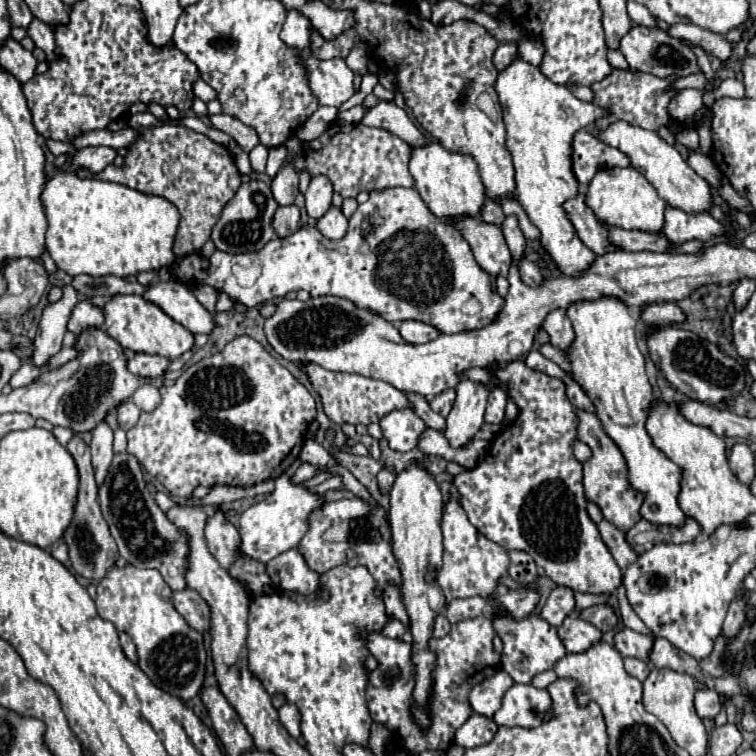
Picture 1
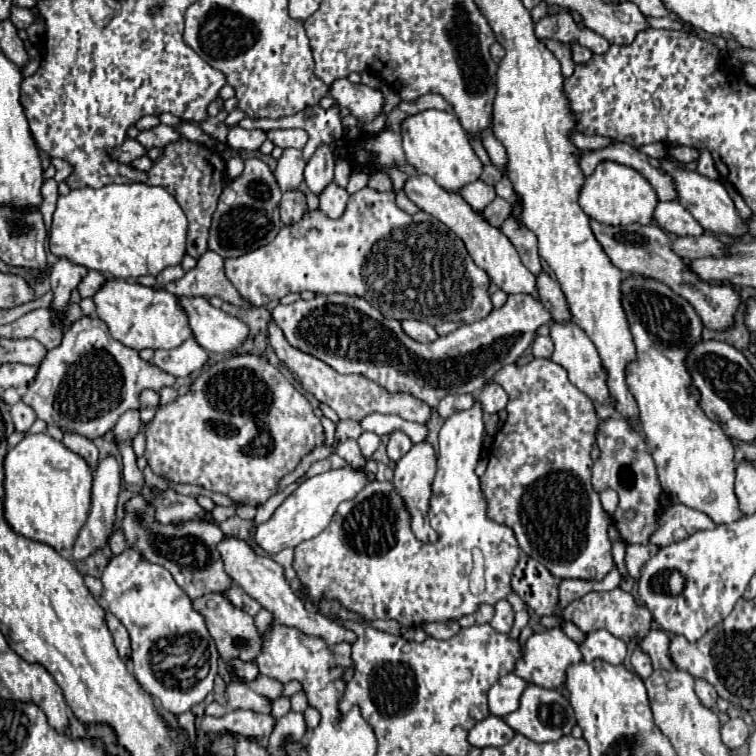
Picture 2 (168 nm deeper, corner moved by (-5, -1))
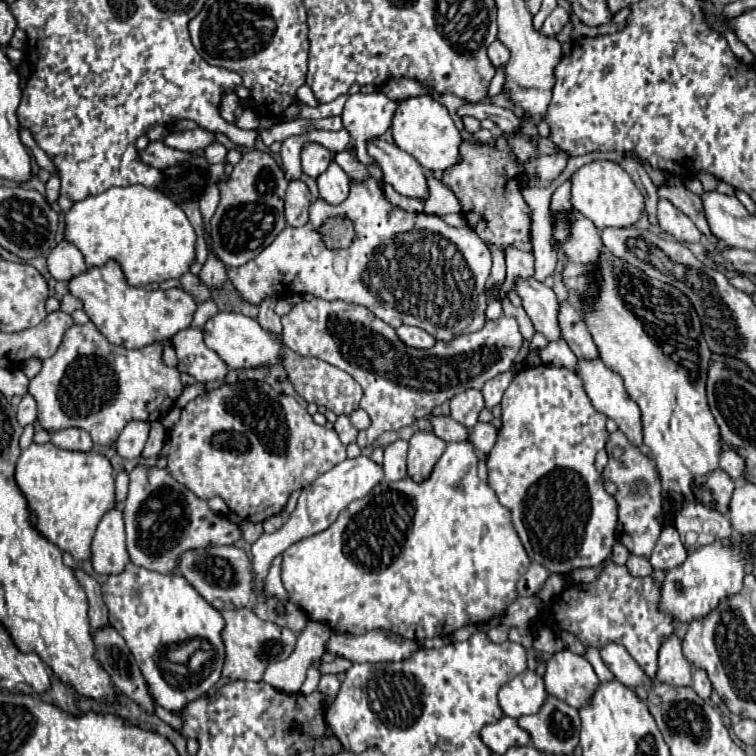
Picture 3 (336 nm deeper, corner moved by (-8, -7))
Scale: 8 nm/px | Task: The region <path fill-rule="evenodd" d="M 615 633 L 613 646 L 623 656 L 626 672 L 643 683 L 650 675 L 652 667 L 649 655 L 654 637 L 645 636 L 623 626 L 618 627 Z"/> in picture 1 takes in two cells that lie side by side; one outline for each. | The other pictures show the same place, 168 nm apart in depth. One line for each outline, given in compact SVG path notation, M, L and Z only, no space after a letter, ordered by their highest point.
M620 626L614 634L616 650L623 658L634 657L649 663L650 649L653 646L654 637L648 637L631 628Z
M634 657L623 658L623 660L626 672L628 672L630 676L638 679L640 683L643 683L646 677L650 675L652 666L645 660L639 660L639 658Z

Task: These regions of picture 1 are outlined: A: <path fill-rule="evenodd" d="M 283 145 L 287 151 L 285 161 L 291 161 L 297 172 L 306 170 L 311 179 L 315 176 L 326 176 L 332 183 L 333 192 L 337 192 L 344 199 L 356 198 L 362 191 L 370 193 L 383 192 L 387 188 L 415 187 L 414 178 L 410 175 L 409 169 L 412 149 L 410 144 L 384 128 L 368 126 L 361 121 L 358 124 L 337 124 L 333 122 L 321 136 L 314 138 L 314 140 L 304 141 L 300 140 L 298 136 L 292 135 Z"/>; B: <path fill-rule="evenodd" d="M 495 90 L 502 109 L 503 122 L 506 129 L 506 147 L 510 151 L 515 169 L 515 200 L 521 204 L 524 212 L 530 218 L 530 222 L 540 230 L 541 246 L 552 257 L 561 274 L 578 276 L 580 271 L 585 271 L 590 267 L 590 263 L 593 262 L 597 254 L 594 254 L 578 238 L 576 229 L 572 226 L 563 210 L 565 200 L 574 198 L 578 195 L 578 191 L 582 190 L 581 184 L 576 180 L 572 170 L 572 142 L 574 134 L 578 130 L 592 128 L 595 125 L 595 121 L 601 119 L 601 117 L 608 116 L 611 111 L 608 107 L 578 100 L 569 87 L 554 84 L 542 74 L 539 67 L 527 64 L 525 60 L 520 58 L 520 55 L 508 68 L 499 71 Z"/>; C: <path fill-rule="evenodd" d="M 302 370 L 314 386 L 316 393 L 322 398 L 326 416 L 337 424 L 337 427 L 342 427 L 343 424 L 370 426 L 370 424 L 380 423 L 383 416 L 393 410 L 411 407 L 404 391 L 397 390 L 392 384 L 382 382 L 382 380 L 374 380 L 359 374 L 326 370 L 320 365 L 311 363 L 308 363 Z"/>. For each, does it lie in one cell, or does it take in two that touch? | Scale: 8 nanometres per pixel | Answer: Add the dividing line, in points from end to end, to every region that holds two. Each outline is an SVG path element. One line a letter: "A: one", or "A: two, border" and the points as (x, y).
A: one
B: one
C: one

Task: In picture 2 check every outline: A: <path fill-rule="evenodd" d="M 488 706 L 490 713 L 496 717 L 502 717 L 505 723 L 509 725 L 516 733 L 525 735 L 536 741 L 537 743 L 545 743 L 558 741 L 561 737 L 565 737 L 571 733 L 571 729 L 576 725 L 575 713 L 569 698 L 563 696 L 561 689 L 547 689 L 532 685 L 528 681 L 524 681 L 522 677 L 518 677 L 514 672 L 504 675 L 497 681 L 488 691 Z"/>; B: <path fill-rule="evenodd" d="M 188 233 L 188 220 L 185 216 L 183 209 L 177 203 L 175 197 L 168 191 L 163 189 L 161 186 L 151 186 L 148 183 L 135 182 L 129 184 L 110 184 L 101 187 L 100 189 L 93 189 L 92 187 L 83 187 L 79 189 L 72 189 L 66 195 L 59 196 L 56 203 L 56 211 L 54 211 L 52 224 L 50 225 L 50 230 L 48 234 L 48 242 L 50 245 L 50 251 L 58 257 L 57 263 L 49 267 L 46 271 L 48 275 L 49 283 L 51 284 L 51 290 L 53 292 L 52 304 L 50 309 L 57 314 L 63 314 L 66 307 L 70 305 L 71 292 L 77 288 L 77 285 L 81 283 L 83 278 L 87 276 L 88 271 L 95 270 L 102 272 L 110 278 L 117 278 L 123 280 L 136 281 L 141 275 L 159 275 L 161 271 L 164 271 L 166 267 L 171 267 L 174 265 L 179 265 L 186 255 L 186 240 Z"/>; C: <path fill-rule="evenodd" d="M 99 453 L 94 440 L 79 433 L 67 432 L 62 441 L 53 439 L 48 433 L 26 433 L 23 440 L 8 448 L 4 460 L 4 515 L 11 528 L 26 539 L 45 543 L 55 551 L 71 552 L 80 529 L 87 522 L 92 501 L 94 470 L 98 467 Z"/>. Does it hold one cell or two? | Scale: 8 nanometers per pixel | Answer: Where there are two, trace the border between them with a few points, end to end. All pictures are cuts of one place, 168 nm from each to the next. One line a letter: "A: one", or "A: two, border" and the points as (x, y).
A: two, border (529, 683), (520, 697), (518, 706), (502, 717)
B: two, border (58, 257), (65, 256), (69, 260), (77, 264), (83, 264), (90, 269)
C: two, border (62, 441), (68, 448), (76, 452), (93, 470)

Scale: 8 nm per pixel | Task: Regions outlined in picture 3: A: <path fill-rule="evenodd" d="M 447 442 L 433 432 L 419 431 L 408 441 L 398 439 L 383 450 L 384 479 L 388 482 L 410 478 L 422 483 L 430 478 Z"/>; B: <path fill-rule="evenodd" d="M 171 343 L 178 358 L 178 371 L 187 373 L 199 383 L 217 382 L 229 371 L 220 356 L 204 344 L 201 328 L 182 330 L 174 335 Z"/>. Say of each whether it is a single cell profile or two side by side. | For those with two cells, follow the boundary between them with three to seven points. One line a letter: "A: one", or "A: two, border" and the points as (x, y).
A: two, border (409, 442), (406, 453), (407, 477)
B: one

